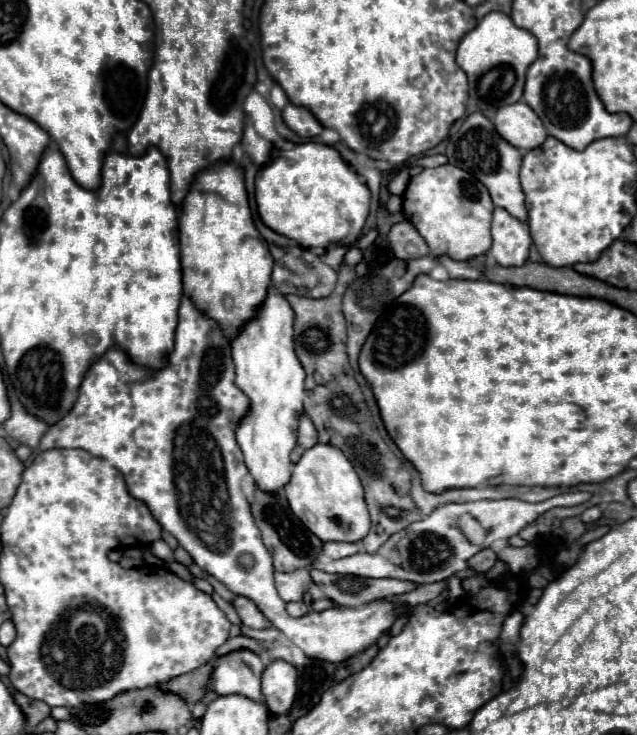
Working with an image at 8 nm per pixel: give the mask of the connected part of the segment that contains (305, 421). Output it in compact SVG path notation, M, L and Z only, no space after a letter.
M301 415L299 433L297 433L297 447L291 453L291 461L295 463L303 455L303 451L313 447L315 443L317 443L317 429L315 429L315 425L311 423L311 419L307 415Z

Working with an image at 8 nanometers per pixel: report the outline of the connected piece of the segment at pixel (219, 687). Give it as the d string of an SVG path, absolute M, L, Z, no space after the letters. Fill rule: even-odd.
M241 649L215 661L215 677L211 679L211 683L217 695L239 693L243 697L249 697L251 701L261 703L263 695L259 675L263 673L263 669L265 665L261 663L259 655Z

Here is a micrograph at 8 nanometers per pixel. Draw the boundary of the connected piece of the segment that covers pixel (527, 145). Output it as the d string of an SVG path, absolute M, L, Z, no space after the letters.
M517 101L515 105L505 105L499 109L493 123L497 133L521 151L531 151L547 139L543 123L525 101Z

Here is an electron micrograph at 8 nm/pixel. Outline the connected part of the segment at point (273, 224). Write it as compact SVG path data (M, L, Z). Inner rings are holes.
M309 141L289 151L279 151L279 157L267 163L257 173L255 199L257 199L259 217L269 229L297 241L301 247L307 249L307 247L327 247L327 243L353 245L367 221L371 193L367 185L359 179L355 169L341 159L337 149Z

